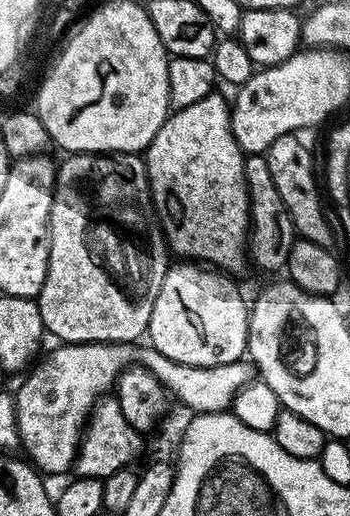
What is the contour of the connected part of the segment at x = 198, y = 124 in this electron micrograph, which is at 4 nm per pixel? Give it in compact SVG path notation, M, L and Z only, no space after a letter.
M215 91L209 93L204 99L199 99L192 103L192 107L175 109L166 122L156 131L152 143L144 151L144 160L146 163L146 174L150 180L150 200L154 202L154 213L156 220L162 227L162 236L165 237L166 243L171 254L179 253L179 258L185 259L190 263L209 263L213 268L219 271L234 271L242 264L248 261L248 234L250 232L250 193L246 190L246 157L241 147L236 143L236 139L230 130L230 111L231 106L220 95L221 92Z

